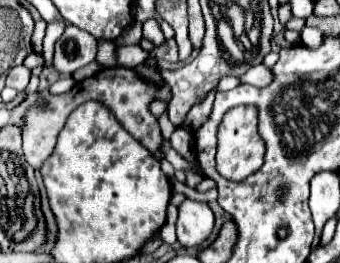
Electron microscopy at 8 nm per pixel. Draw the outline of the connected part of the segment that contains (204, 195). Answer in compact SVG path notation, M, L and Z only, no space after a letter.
M173 180L173 190L175 192L183 192L185 196L189 196L191 200L198 202L211 202L217 200L218 191L216 188L208 190L207 192L198 192L197 190L193 190L193 188L189 188L187 184L181 184L179 180Z

